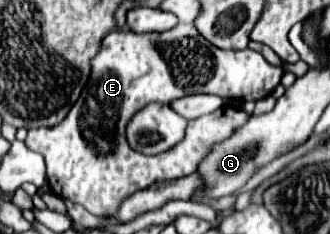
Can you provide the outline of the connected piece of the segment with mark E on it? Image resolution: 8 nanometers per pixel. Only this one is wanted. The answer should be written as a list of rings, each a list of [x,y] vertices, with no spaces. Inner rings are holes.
[[[183,23],[175,25],[171,31],[165,31],[165,33],[133,33],[129,29],[115,31],[103,39],[101,51],[91,61],[91,65],[93,65],[91,79],[89,79],[87,87],[83,89],[79,101],[69,111],[69,115],[55,127],[29,129],[25,145],[31,151],[37,151],[45,157],[47,181],[49,181],[51,193],[65,201],[85,207],[93,215],[115,213],[121,199],[129,197],[131,193],[135,193],[139,189],[149,187],[155,181],[179,179],[179,177],[195,173],[199,161],[209,151],[209,147],[215,141],[227,139],[249,117],[242,108],[231,107],[231,105],[221,107],[215,113],[189,121],[185,141],[177,143],[167,153],[149,157],[149,155],[133,151],[125,137],[127,123],[129,123],[131,115],[135,115],[135,111],[141,111],[147,103],[171,103],[173,99],[193,95],[193,93],[211,93],[211,95],[219,95],[225,99],[241,99],[241,101],[263,99],[281,83],[281,77],[285,73],[283,67],[269,65],[263,59],[263,55],[257,51],[251,51],[251,49],[225,51],[225,49],[213,47],[207,39],[203,39],[195,31],[195,25],[183,25]]]

